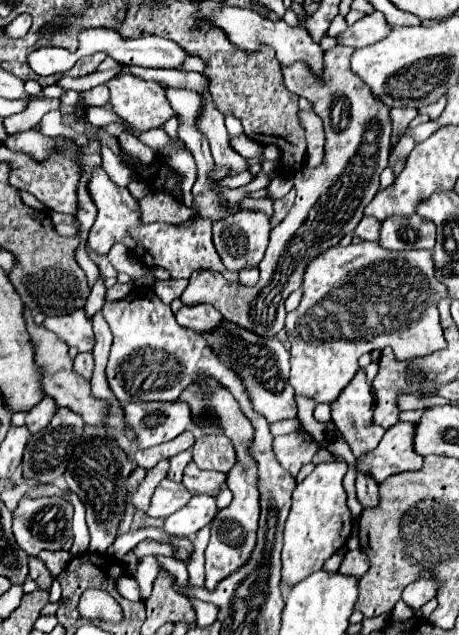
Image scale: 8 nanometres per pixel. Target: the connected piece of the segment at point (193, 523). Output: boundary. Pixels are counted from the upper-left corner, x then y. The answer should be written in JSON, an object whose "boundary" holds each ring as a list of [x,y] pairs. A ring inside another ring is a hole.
{"boundary":[[[193,495],[193,499],[187,503],[187,507],[175,511],[165,519],[163,529],[171,535],[195,539],[197,531],[203,529],[213,521],[217,515],[217,501],[213,495]]]}

